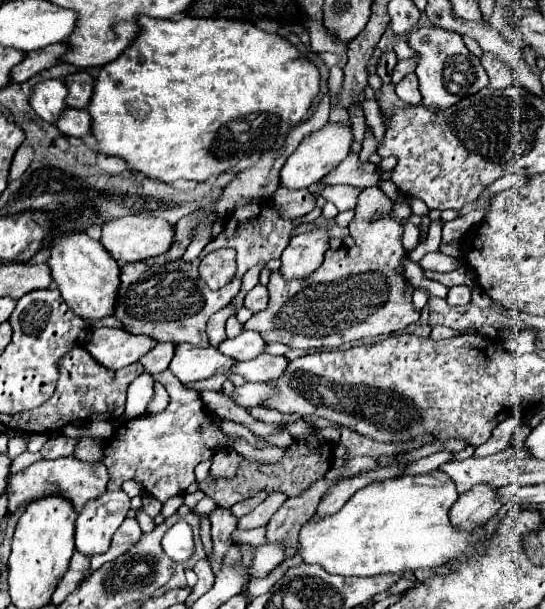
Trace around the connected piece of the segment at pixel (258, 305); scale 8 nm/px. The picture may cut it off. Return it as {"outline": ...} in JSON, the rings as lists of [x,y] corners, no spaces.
{"outline":[[[256,285],[252,291],[248,291],[244,299],[244,307],[250,311],[262,311],[268,305],[268,289],[264,285]]]}

